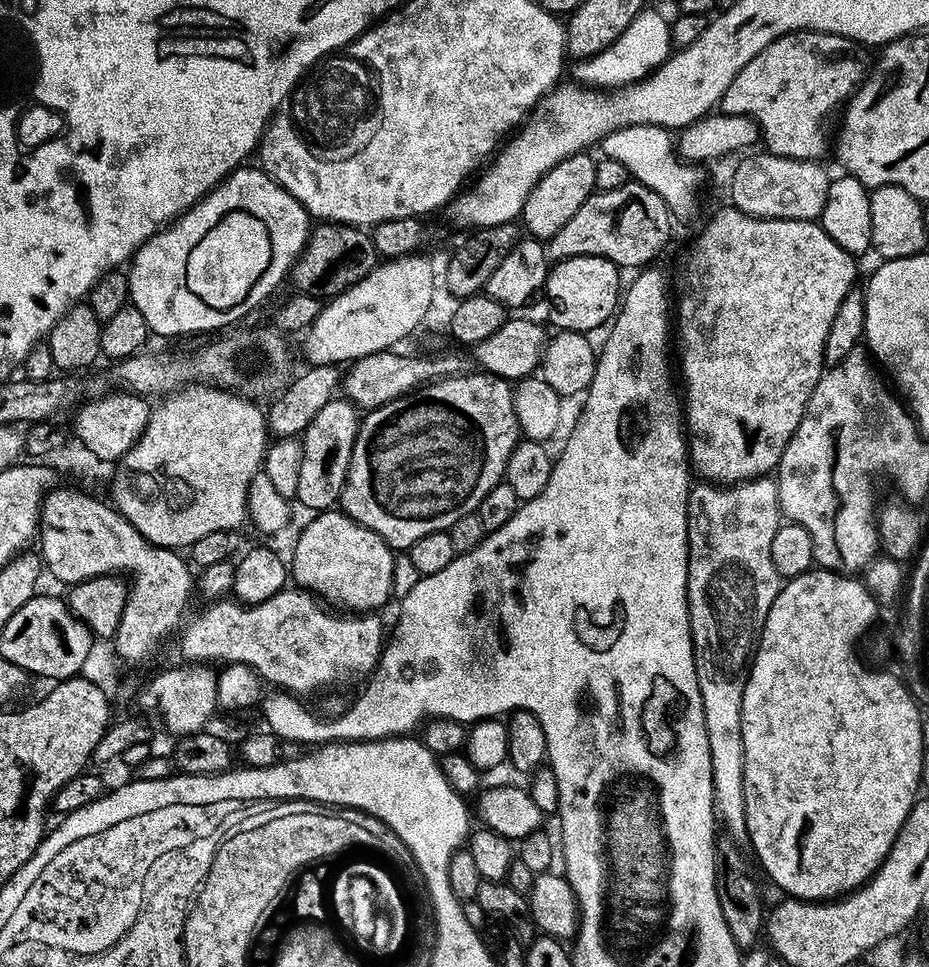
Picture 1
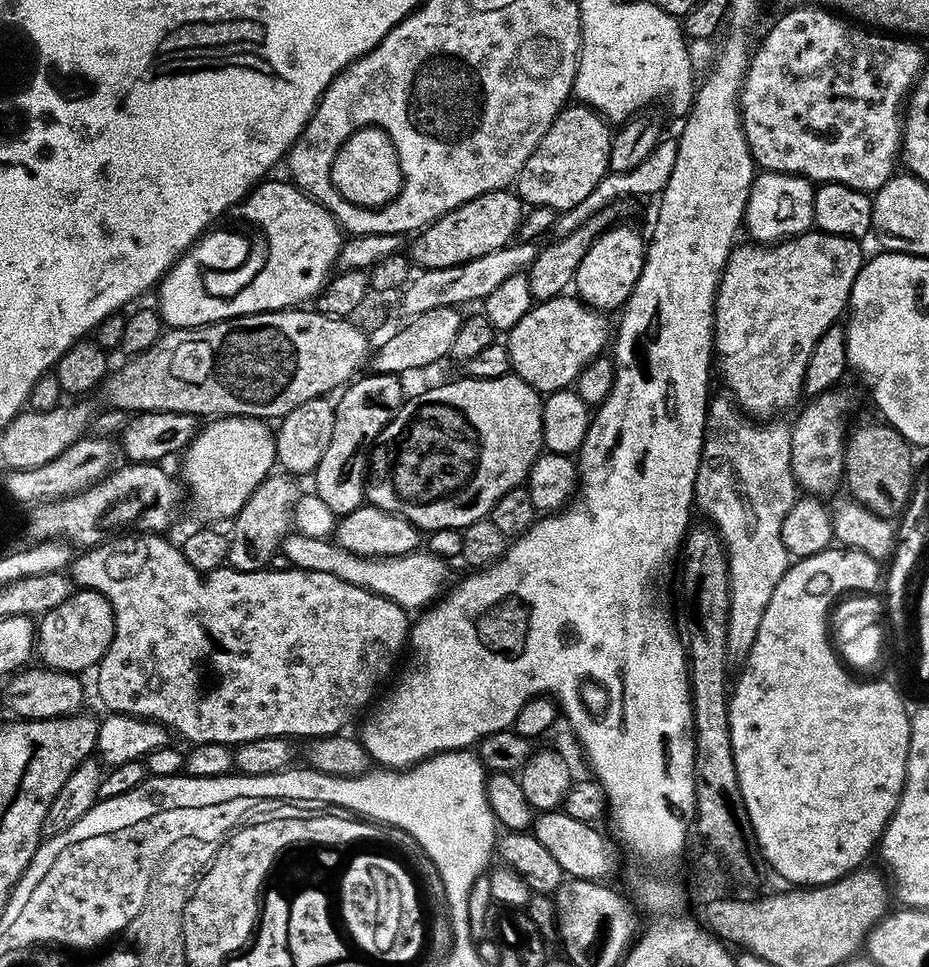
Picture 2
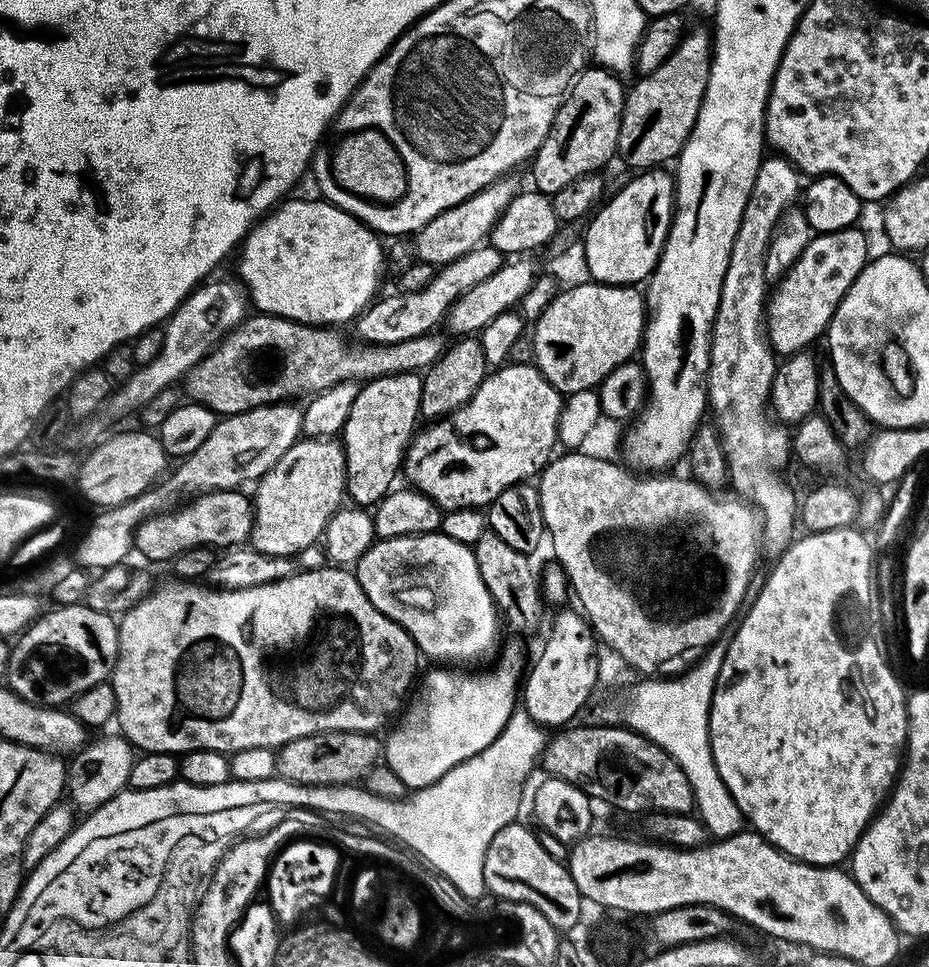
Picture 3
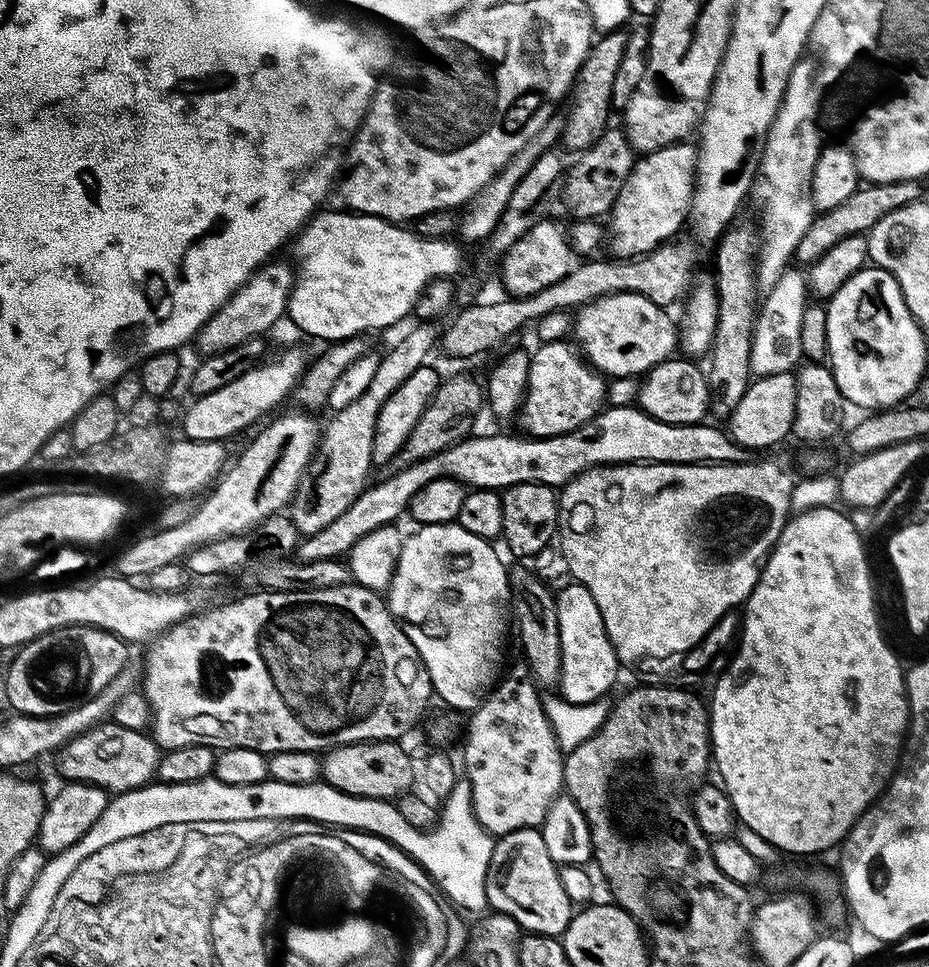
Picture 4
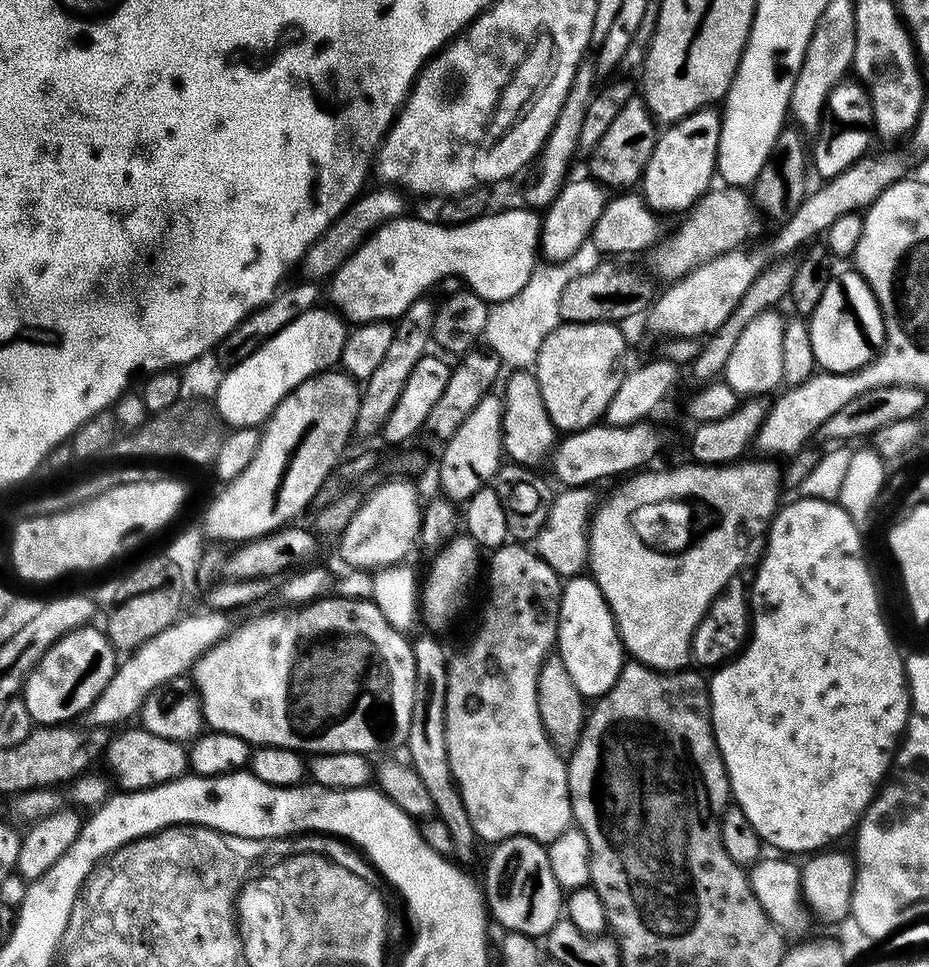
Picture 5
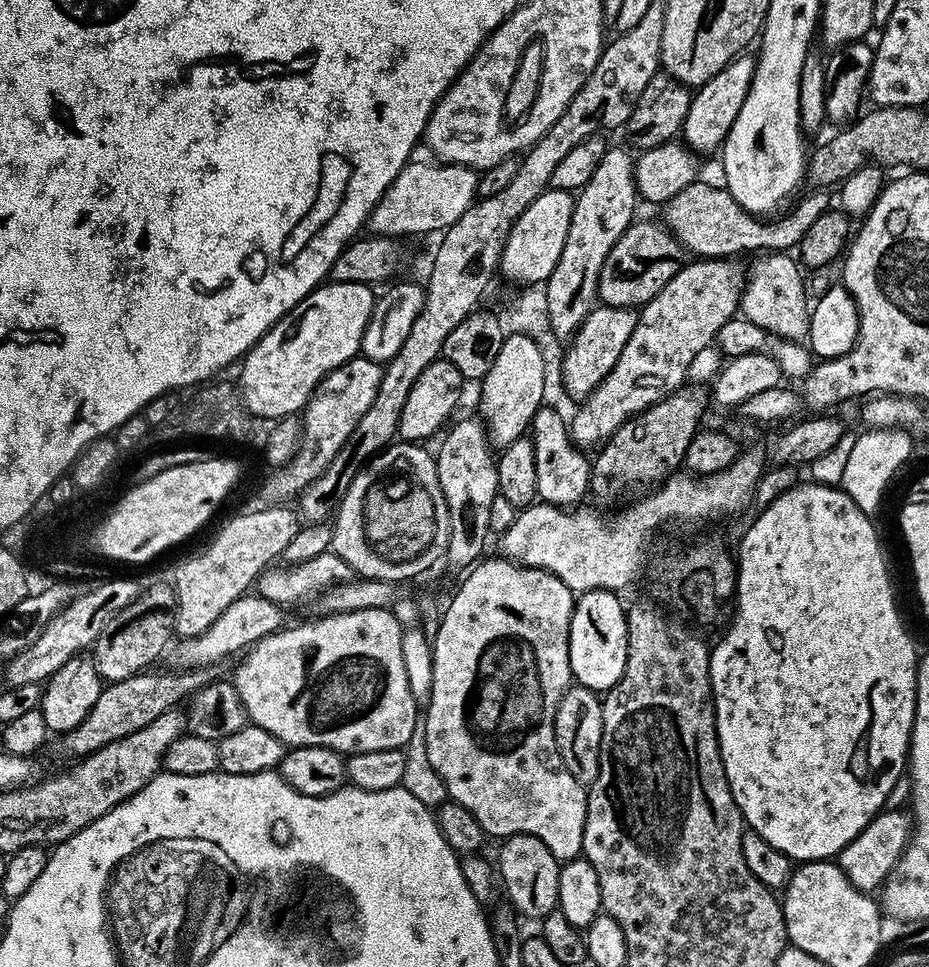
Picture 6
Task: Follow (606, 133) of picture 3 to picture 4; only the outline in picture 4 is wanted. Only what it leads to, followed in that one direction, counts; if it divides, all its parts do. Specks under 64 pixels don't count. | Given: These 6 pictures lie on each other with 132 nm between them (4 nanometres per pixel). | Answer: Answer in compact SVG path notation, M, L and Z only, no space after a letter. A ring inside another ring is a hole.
M622 30L601 35L593 43L580 71L576 74L574 87L570 92L572 105L566 108L565 134L562 139L563 147L568 147L572 154L587 150L594 142L598 142L598 138L602 138L602 134L610 127L611 120L608 119L614 114L614 78L622 62L622 53L627 41L627 33Z

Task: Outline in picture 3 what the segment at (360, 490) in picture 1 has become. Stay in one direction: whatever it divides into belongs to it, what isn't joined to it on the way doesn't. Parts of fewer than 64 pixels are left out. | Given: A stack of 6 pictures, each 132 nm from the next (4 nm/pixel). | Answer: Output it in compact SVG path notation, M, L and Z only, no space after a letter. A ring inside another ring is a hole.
M505 363L503 366L497 367L495 370L487 373L484 381L477 386L477 392L473 394L468 404L464 404L461 408L449 413L447 416L441 416L440 419L433 419L431 423L427 425L429 428L421 427L419 431L413 435L404 453L404 463L402 465L403 479L405 476L405 478L409 480L405 481L407 481L415 491L426 493L444 512L453 512L459 508L483 509L485 506L491 504L494 498L498 498L498 494L502 494L502 490L506 490L515 484L523 484L529 478L535 477L537 474L543 472L549 460L553 459L554 453L557 451L555 448L558 448L558 422L560 421L560 412L562 409L564 409L562 393L554 386L550 386L550 382L546 382L543 374L536 369L535 363Z

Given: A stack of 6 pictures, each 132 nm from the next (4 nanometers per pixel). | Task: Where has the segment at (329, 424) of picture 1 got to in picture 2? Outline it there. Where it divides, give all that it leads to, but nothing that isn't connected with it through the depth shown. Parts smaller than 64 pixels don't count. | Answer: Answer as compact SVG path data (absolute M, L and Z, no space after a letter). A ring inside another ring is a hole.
M367 375L353 379L339 393L340 400L335 401L334 434L330 434L330 446L326 446L326 454L322 454L322 462L318 462L314 473L314 495L322 498L338 518L348 516L365 503L366 473L372 445L379 440L380 431L392 421L392 413L399 410L406 399L399 375Z

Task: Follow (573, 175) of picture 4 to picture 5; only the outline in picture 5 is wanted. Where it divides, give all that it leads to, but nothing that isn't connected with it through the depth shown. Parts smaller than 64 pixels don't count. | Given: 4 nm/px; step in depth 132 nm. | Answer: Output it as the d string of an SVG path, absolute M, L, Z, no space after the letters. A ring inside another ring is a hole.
M633 98L626 102L618 112L618 116L606 129L606 134L599 139L593 152L587 157L591 179L605 189L628 190L631 184L641 183L646 166L650 162L650 154L656 145L658 124L643 99Z

